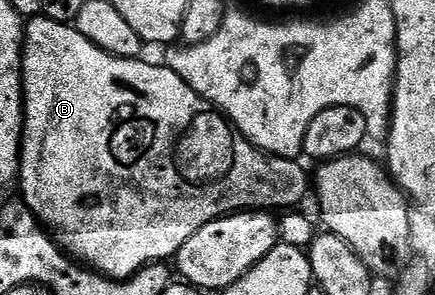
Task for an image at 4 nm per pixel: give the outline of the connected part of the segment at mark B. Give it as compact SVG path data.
M33 17L24 24L25 41L21 44L21 94L25 96L25 125L21 132L21 170L19 172L19 188L21 187L20 198L31 209L31 213L37 218L37 222L49 232L49 236L57 242L57 246L69 256L70 259L84 265L88 270L104 276L106 279L129 279L137 272L149 266L150 263L159 263L169 261L177 254L177 250L184 245L188 239L213 219L219 219L223 215L231 215L239 211L248 211L250 209L274 209L273 207L285 207L281 209L293 209L296 203L301 203L305 199L305 194L310 194L311 179L305 176L305 171L300 167L300 162L290 159L279 159L270 157L264 151L257 150L244 135L238 133L233 124L216 110L211 103L205 102L200 95L196 95L187 85L187 81L183 81L183 77L179 77L168 65L156 67L153 63L141 63L140 58L136 59L120 59L111 53L107 53L103 49L99 49L95 45L91 45L91 41L87 41L87 37L83 37L83 33L77 31L76 26L67 23L57 23L53 19L44 17Z

